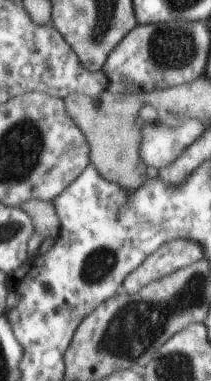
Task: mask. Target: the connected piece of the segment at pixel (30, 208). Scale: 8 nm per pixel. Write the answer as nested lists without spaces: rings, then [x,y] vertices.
[[[42,199],[31,200],[23,207],[33,218],[36,224],[36,232],[45,238],[57,240],[63,231],[60,214],[53,201]]]

